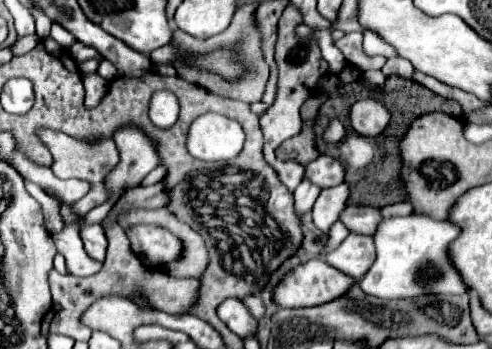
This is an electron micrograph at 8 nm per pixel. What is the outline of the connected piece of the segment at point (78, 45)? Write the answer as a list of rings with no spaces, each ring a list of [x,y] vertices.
[[[74,42],[70,48],[70,52],[77,63],[82,63],[89,59],[101,59],[101,56],[99,56],[98,52],[95,51],[95,49],[86,46],[81,42]]]

